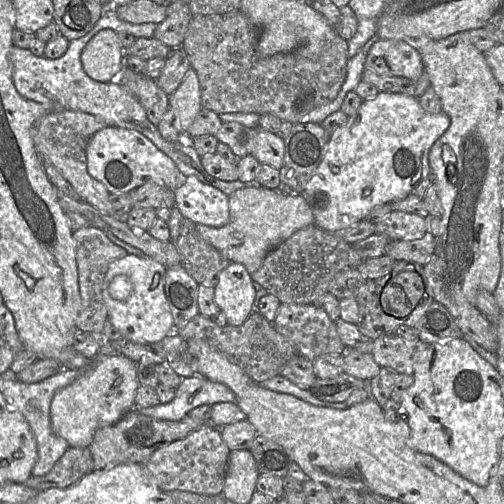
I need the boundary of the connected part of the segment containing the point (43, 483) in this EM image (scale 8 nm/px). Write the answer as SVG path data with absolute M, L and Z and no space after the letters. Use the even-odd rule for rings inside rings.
M69 447L47 474L30 476L24 485L37 492L50 488L67 488L93 470L94 463L88 447Z

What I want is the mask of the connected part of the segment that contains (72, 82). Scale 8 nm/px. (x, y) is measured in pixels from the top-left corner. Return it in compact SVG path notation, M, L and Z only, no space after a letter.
M113 4L103 6L103 13L94 25L94 28L85 36L71 40L67 51L57 59L38 57L29 49L12 46L10 60L13 65L13 83L17 92L28 100L42 104L48 112L61 112L64 110L82 111L96 117L100 117L108 126L121 127L135 130L147 137L164 154L173 160L180 172L185 176L196 176L201 182L213 186L230 196L235 191L260 185L257 181L245 183L239 179L228 182L210 176L201 163L201 157L193 147L193 138L188 134L182 134L177 142L165 140L157 127L153 125L146 114L144 107L138 99L132 95L117 81L98 82L90 78L83 69L81 54L86 44L101 30L112 29L117 32L127 32L136 38L153 38L158 24L143 23L132 24L117 17Z

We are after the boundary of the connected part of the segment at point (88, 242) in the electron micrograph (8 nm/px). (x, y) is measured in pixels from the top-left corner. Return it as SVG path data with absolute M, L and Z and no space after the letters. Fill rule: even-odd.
M94 226L74 231L73 238L76 242L78 283L82 302L77 328L86 333L102 334L108 319L108 311L102 297L104 279L109 265L115 260L126 257L128 252L111 242L102 230Z

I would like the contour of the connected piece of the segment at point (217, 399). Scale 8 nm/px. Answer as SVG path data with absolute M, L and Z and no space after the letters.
M199 376L183 378L170 403L134 409L154 419L179 421L196 407L236 401L235 393L228 386Z

